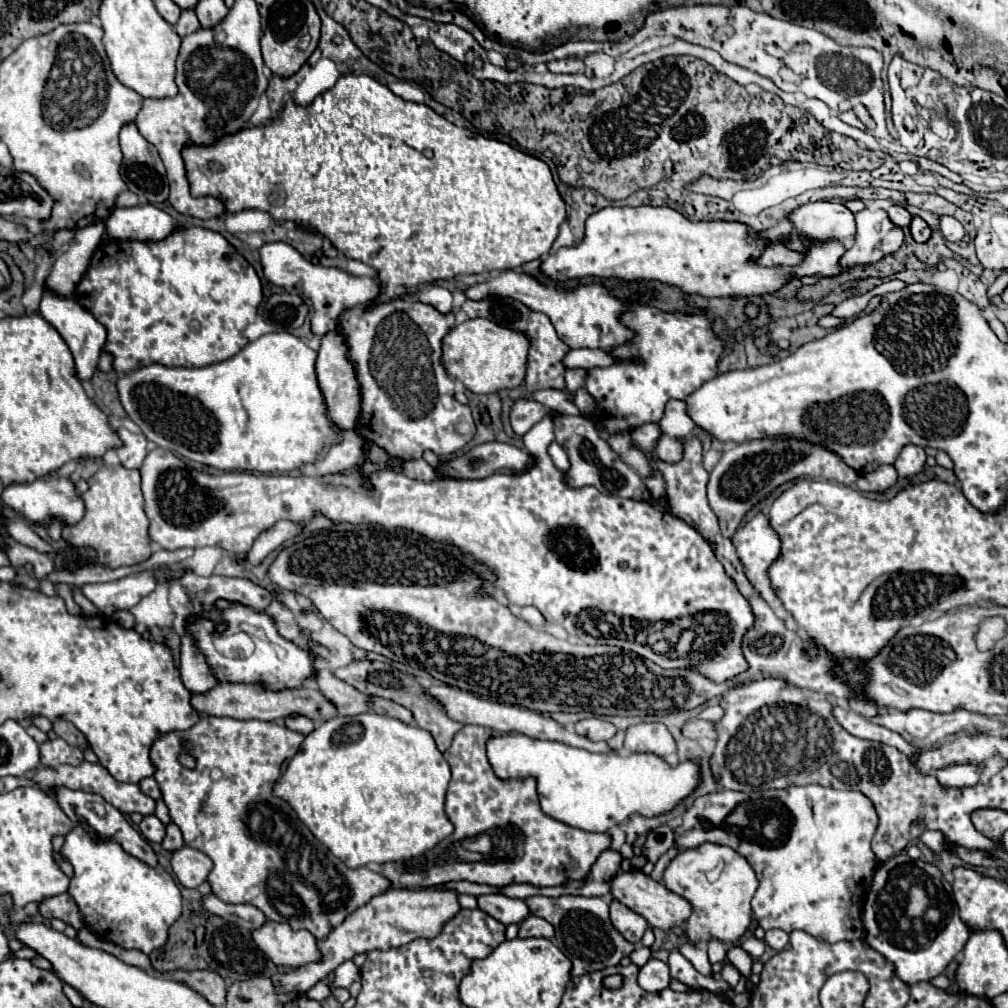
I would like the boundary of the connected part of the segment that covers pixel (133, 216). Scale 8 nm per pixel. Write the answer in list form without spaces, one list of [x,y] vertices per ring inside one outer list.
[[[155,205],[113,209],[107,219],[107,235],[129,241],[163,241],[181,229],[181,223]]]

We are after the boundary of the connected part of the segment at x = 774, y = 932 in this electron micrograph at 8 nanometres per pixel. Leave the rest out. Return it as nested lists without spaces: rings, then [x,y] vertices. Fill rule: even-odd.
[[[771,929],[771,931],[765,931],[765,943],[775,949],[775,951],[781,951],[787,947],[789,943],[789,935],[781,929]]]

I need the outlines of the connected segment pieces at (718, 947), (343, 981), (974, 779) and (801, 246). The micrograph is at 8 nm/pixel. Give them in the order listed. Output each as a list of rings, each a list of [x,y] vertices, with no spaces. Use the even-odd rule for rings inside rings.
[[[711,941],[707,947],[709,947],[709,963],[711,965],[727,959],[727,947],[721,941]]]
[[[345,961],[345,963],[341,963],[341,965],[335,969],[333,975],[335,975],[333,981],[325,979],[325,983],[329,985],[329,989],[339,989],[339,987],[349,989],[353,981],[359,981],[359,969],[355,967],[353,961]]]
[[[955,763],[935,771],[935,777],[945,787],[971,787],[979,783],[981,767],[977,763]]]
[[[605,207],[593,217],[587,219],[585,223],[585,239],[583,243],[569,247],[569,249],[559,249],[557,255],[549,255],[541,263],[541,271],[549,275],[555,281],[567,281],[567,279],[577,279],[577,277],[619,277],[625,281],[633,279],[657,279],[669,285],[677,285],[679,289],[687,293],[697,293],[701,297],[753,297],[753,295],[767,295],[779,289],[783,283],[787,283],[793,275],[803,277],[803,275],[839,275],[841,269],[837,265],[841,253],[845,253],[843,243],[839,241],[825,241],[825,243],[807,243],[799,237],[789,239],[789,247],[797,251],[805,251],[805,259],[797,267],[757,267],[749,263],[753,257],[757,257],[763,247],[765,239],[759,239],[747,231],[743,223],[727,223],[727,221],[689,221],[681,213],[677,213],[671,207]]]

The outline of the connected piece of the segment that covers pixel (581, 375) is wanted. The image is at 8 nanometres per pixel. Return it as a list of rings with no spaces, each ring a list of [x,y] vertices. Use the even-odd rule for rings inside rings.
[[[584,368],[568,369],[565,373],[565,383],[570,392],[575,392],[579,387],[582,387],[588,370]]]

